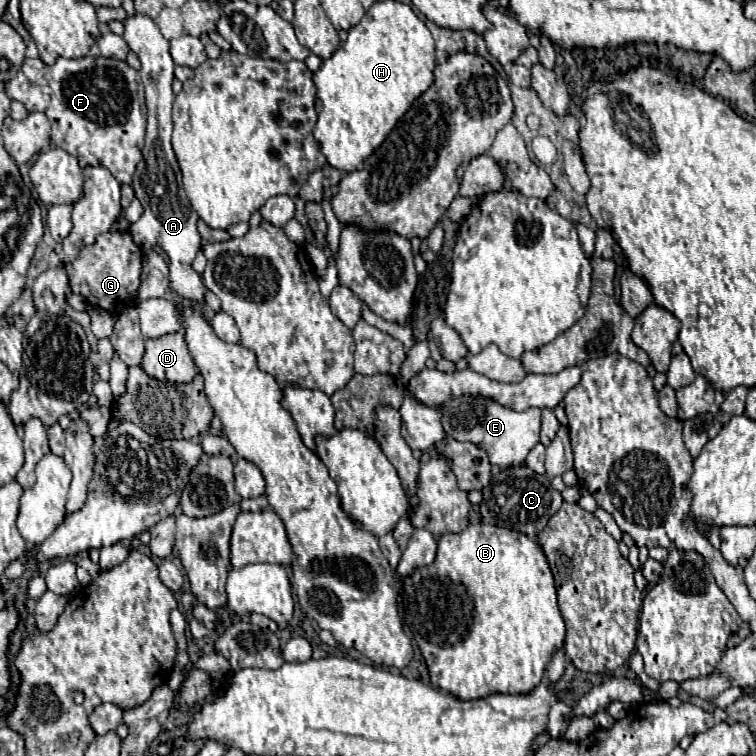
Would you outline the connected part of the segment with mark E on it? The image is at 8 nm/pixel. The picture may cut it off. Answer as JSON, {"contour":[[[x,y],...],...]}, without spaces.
{"contour":[[[460,396],[460,398],[450,398],[446,400],[440,408],[442,412],[442,426],[444,432],[458,440],[458,442],[472,442],[480,446],[488,454],[488,460],[492,466],[516,466],[522,464],[530,452],[540,440],[540,410],[530,408],[524,412],[510,410],[502,404],[498,404],[492,398],[482,398],[482,396]]]}

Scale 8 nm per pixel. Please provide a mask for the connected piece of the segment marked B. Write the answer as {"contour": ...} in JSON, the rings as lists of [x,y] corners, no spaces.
{"contour":[[[470,524],[466,530],[462,530],[458,534],[442,534],[440,540],[438,540],[438,554],[436,554],[434,562],[430,566],[416,568],[410,578],[414,582],[416,604],[418,604],[418,614],[412,616],[410,630],[412,630],[412,636],[414,636],[416,644],[422,650],[422,656],[424,656],[426,664],[428,664],[432,686],[436,686],[440,690],[446,690],[446,692],[450,692],[452,696],[456,696],[460,700],[484,698],[484,696],[496,694],[496,692],[500,692],[500,694],[526,694],[526,692],[530,692],[540,684],[540,680],[546,672],[546,666],[550,664],[552,654],[556,654],[556,650],[564,648],[566,628],[564,628],[562,614],[558,610],[552,570],[548,566],[548,560],[544,558],[544,550],[540,550],[540,544],[536,540],[528,538],[522,532],[492,526],[492,524]]]}

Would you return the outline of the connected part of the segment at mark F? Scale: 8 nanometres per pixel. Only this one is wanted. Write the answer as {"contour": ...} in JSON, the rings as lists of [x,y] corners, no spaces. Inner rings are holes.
{"contour":[[[84,56],[76,60],[58,58],[56,64],[46,66],[42,60],[26,58],[24,66],[16,72],[14,78],[4,82],[4,92],[10,100],[22,102],[28,112],[44,112],[52,124],[52,142],[56,148],[66,150],[74,158],[78,158],[80,166],[104,166],[120,184],[130,184],[136,164],[142,160],[144,132],[146,132],[146,104],[144,104],[144,88],[140,76],[126,62],[116,62],[112,58],[102,56]],[[26,68],[38,70],[38,78],[28,80]]]}

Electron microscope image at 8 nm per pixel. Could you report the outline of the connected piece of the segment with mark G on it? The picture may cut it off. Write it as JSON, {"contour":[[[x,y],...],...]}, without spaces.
{"contour":[[[106,232],[96,238],[94,244],[80,250],[72,262],[72,288],[84,296],[90,306],[102,308],[112,316],[120,310],[130,308],[138,302],[136,294],[140,288],[142,274],[142,250],[134,244],[128,232]]]}

